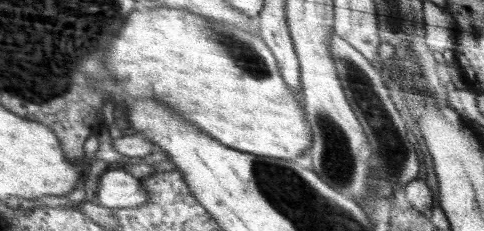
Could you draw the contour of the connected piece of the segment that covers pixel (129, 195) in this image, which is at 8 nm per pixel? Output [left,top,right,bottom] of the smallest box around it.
[95,168,151,209]

